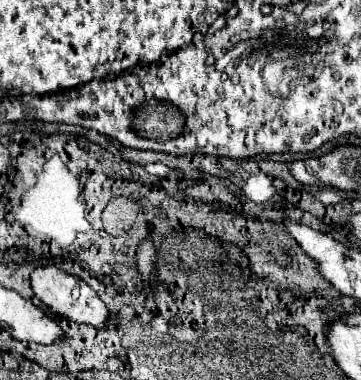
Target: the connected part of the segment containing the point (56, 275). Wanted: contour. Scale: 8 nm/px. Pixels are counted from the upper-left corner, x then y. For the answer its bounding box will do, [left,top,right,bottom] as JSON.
[30,266,110,328]

